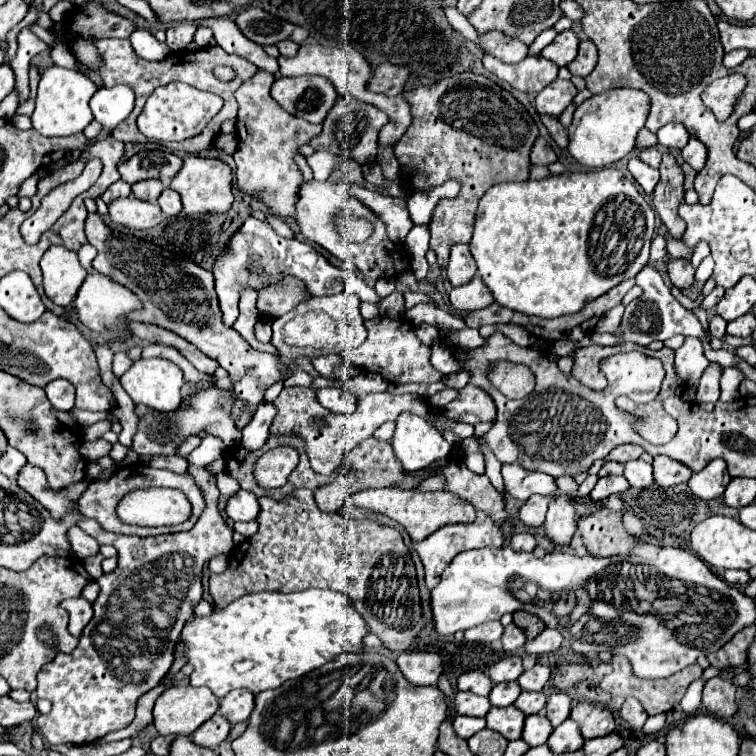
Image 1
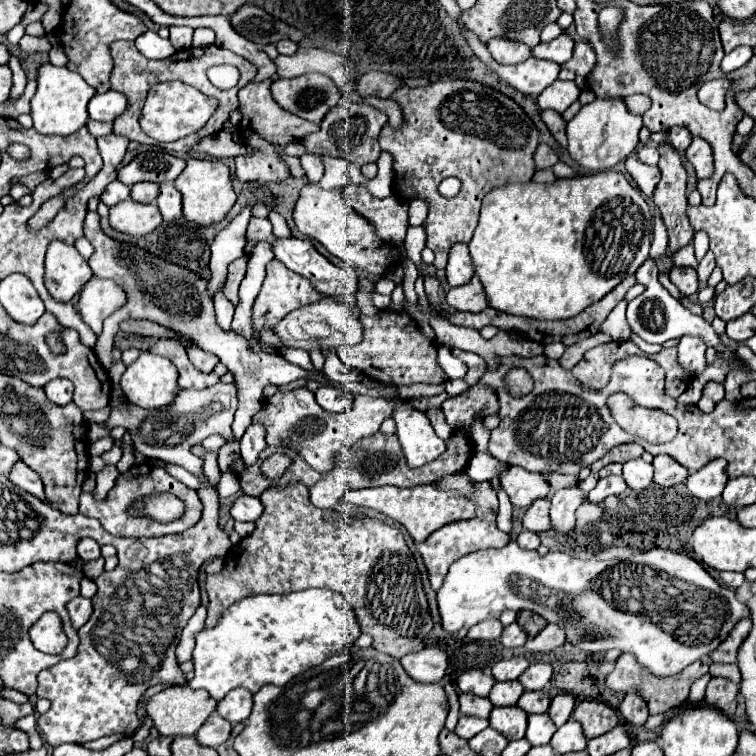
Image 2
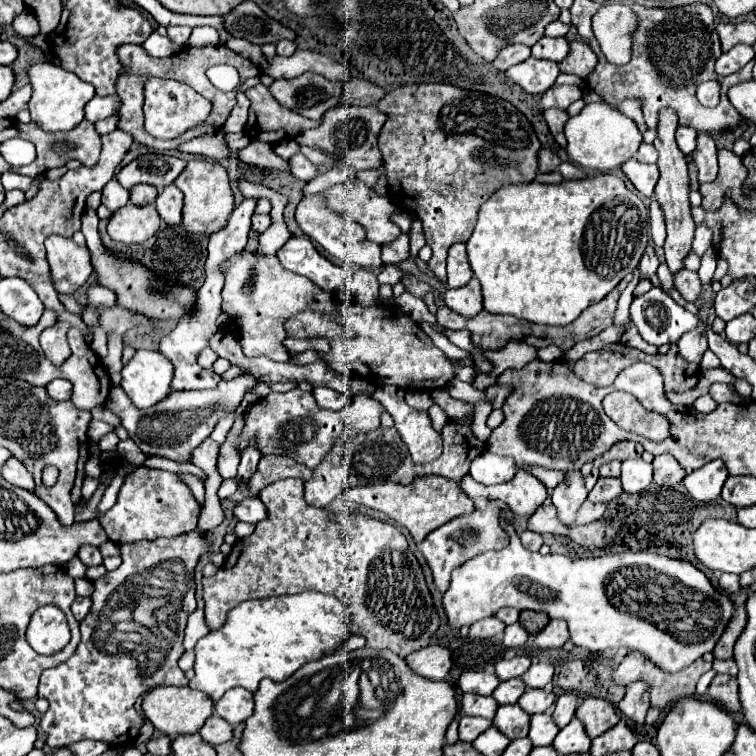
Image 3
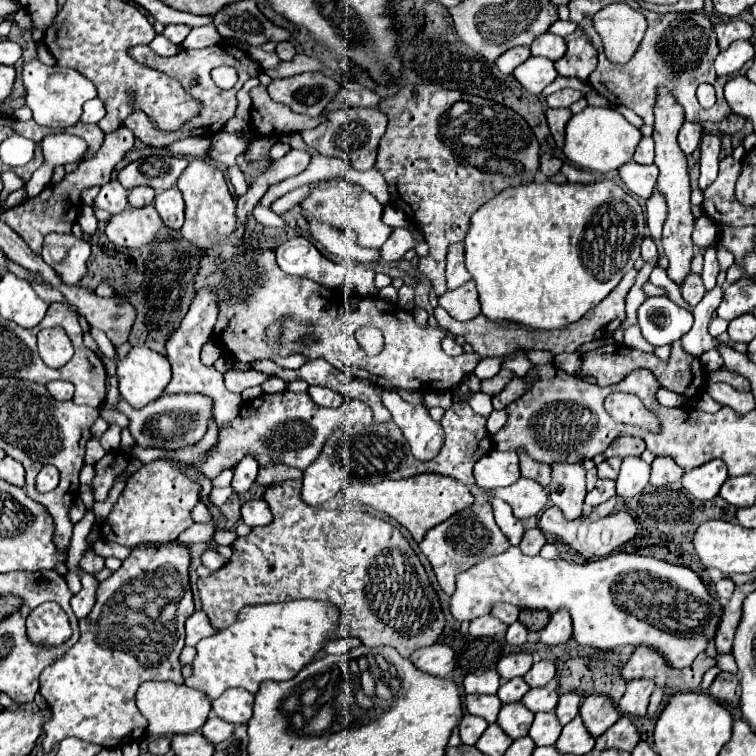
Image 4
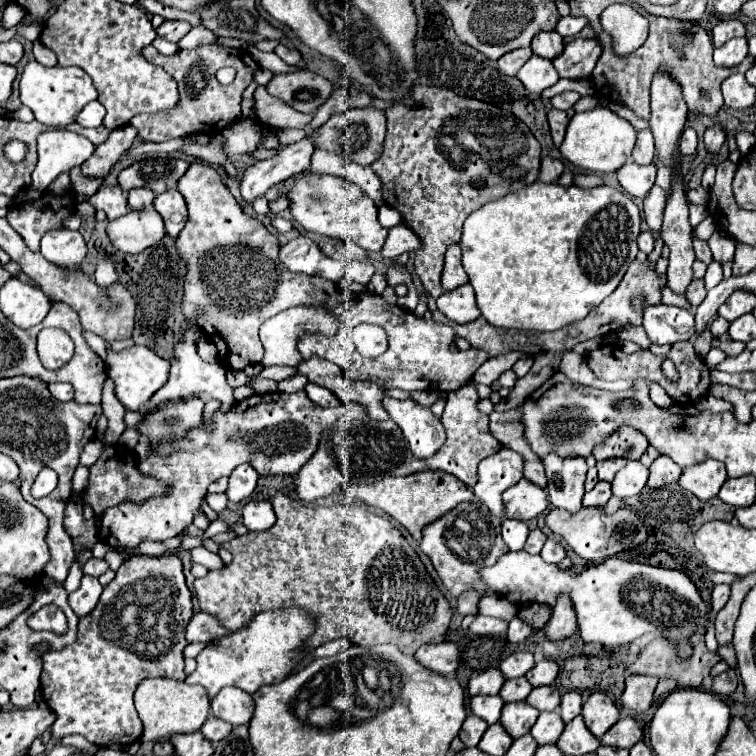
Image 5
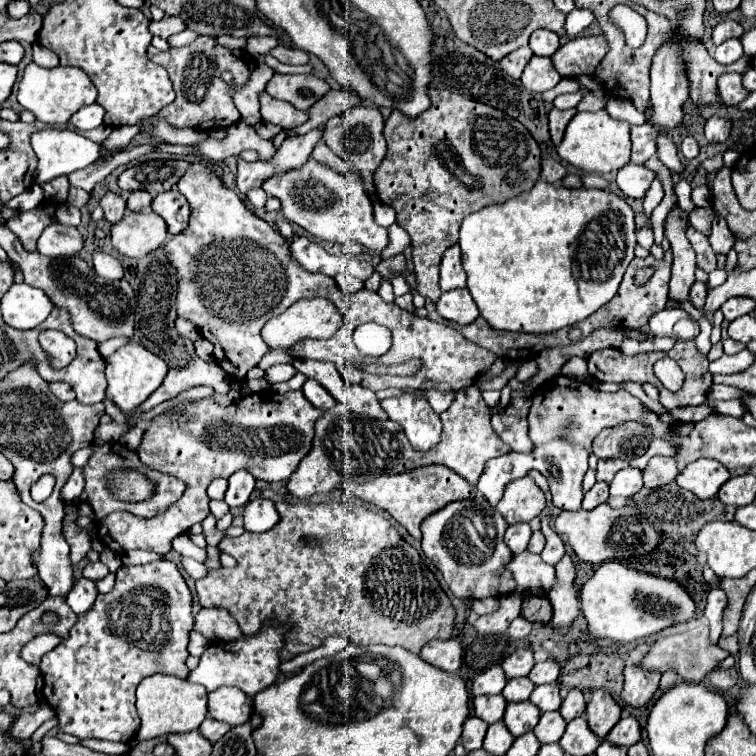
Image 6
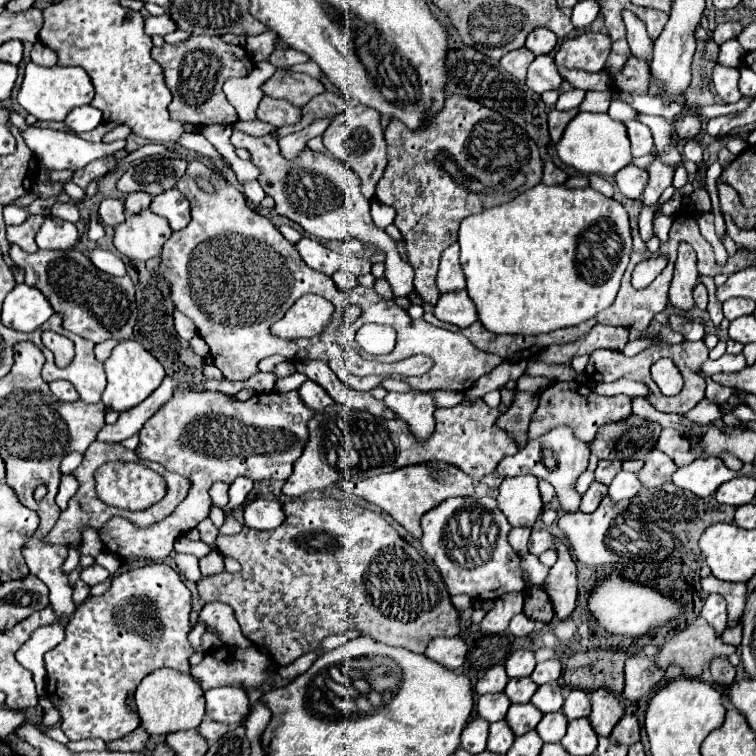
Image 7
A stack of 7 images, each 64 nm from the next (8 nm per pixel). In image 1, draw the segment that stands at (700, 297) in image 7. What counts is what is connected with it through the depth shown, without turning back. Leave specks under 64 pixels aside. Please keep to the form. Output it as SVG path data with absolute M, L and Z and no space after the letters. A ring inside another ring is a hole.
M670 258L666 262L668 276L676 288L688 288L694 282L694 268L686 258Z

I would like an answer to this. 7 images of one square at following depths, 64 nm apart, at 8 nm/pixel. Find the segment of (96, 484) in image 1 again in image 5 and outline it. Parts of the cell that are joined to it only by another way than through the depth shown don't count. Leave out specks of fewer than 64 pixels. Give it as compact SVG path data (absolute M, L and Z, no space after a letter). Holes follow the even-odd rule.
M306 392L254 394L252 398L238 402L228 414L216 412L212 432L206 432L202 424L196 432L190 432L184 442L160 444L148 460L138 464L144 476L164 482L166 492L140 504L126 500L124 504L108 508L100 522L100 540L108 542L110 546L118 544L124 548L134 548L142 540L162 542L178 536L188 524L192 524L194 512L200 508L208 486L216 478L230 476L232 470L244 462L252 464L260 476L296 474L318 450L322 432L332 428L338 418L366 420L368 412L360 404L320 408L306 396Z

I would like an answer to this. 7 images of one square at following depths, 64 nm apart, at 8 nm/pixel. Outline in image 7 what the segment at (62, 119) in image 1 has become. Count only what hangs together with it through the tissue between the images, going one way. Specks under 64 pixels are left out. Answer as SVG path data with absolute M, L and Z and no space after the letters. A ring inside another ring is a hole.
M34 62L26 64L24 82L18 92L18 104L26 108L28 114L36 116L38 120L62 122L70 114L70 110L90 104L92 98L94 98L94 86L82 68L62 68L62 66L44 68Z

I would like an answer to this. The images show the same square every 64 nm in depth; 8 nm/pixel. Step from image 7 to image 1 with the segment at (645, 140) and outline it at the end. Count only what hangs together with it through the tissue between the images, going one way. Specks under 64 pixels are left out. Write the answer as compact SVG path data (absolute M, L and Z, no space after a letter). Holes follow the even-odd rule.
M646 148L640 152L640 160L646 162L648 166L652 168L660 168L660 160L662 160L662 154L656 150L656 148Z

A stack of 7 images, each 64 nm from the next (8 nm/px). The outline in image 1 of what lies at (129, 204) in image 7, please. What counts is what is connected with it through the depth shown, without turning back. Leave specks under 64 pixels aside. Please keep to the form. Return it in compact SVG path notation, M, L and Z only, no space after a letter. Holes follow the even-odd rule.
M142 180L142 182L136 182L132 186L132 194L134 198L140 198L140 200L148 200L148 202L156 202L158 196L162 194L164 186L160 180Z

